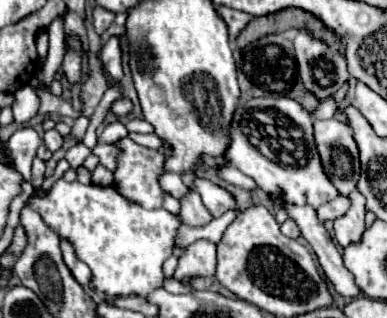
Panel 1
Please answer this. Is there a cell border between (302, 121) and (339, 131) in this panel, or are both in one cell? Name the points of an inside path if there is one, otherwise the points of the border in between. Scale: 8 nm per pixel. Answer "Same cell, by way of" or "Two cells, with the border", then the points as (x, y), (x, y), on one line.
Two cells, with the border (315, 119), (313, 133), (316, 148), (320, 155), (320, 162), (330, 182), (338, 190), (339, 195)

